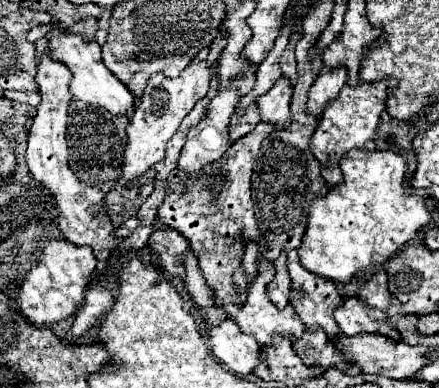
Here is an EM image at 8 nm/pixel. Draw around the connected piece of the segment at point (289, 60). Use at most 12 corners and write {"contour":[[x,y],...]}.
{"contour":[[293,32],[289,44],[281,56],[283,76],[295,82],[297,78],[297,60],[295,44],[301,34]]}

